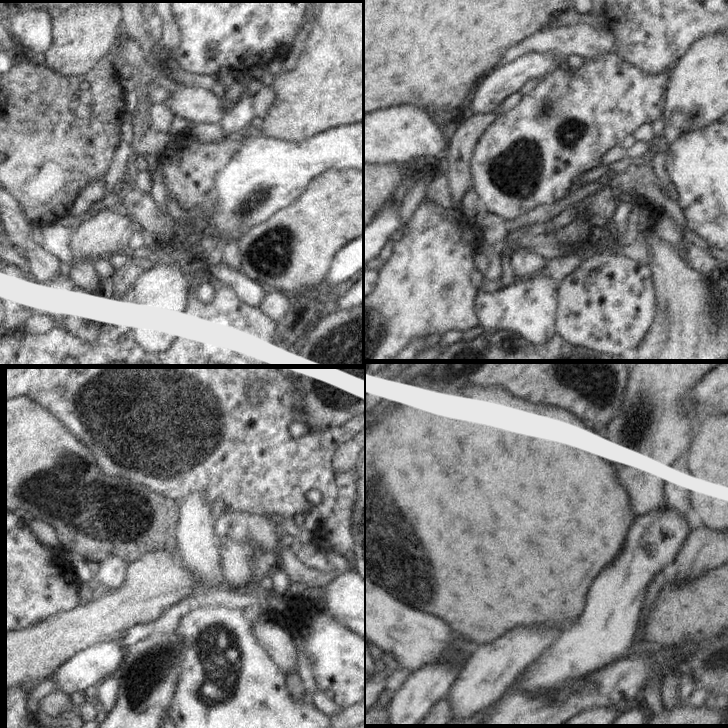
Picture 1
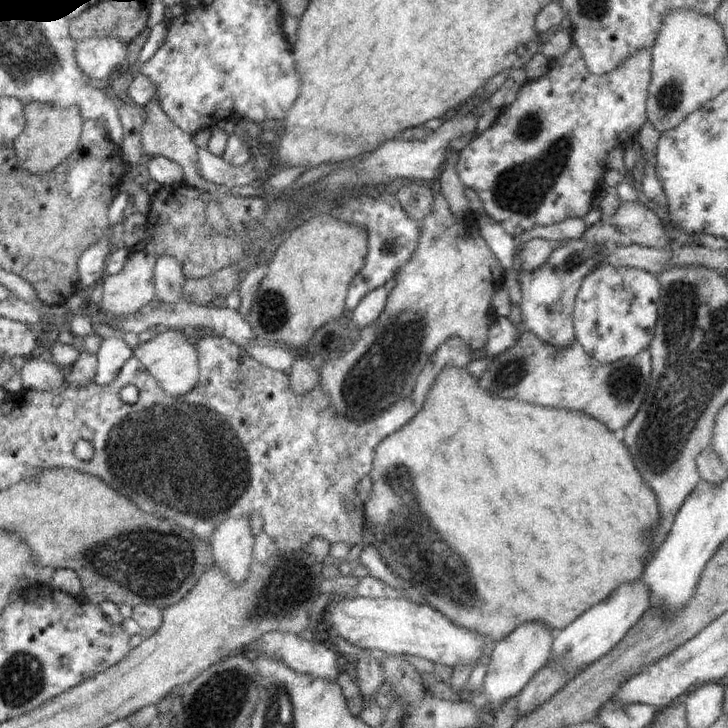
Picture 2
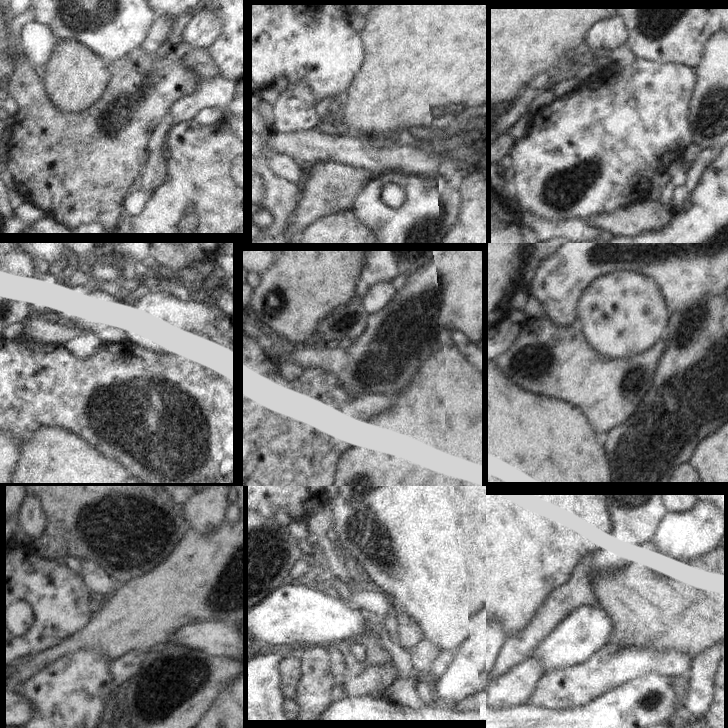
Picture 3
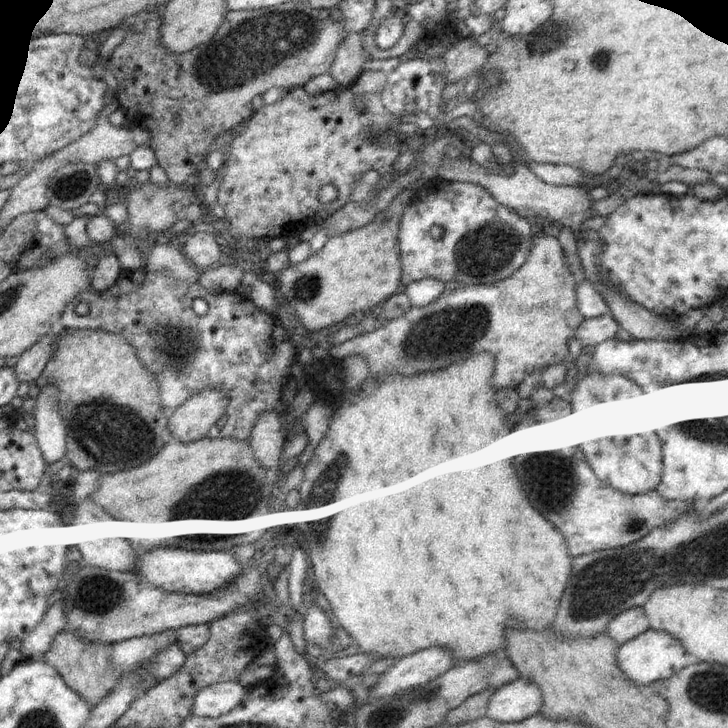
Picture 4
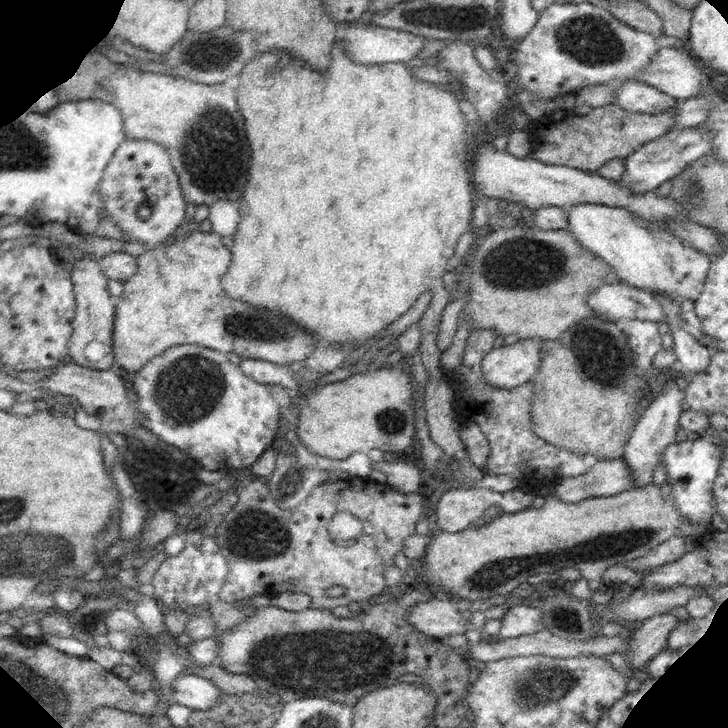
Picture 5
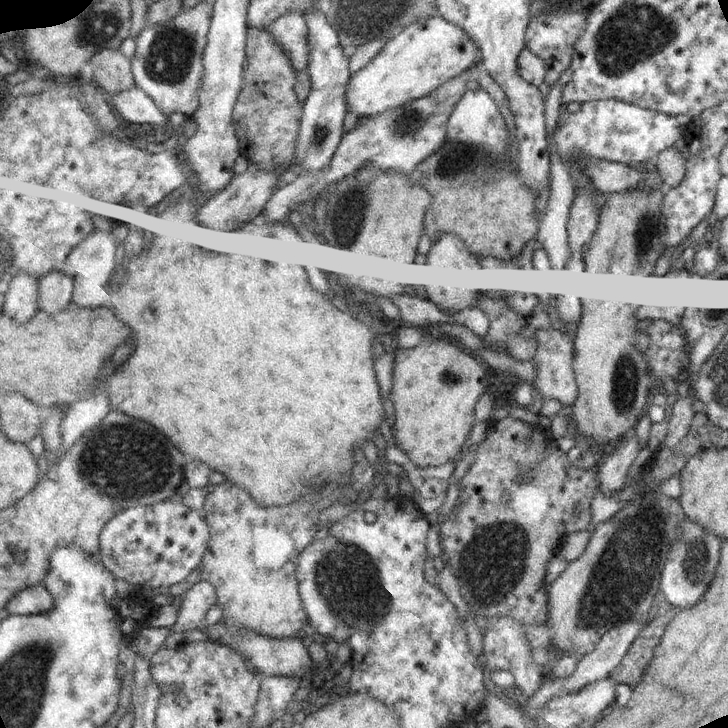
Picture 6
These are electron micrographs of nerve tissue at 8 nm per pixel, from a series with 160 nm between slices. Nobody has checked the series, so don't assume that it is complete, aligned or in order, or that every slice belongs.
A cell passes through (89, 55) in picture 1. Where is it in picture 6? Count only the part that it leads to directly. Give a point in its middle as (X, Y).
(718, 492)

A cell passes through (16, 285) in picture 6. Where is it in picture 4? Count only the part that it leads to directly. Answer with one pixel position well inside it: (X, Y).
(522, 698)

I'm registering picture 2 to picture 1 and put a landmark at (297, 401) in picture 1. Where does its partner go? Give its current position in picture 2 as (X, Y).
(314, 431)

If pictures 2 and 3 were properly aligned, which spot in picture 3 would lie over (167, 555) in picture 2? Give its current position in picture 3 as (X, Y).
(134, 526)

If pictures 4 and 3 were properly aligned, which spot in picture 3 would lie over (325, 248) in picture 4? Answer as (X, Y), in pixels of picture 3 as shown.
(274, 273)

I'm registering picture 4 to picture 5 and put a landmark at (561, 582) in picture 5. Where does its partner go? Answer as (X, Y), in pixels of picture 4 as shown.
(78, 218)

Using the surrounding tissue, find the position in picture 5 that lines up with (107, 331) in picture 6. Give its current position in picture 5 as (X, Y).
(313, 69)

